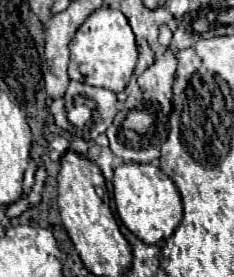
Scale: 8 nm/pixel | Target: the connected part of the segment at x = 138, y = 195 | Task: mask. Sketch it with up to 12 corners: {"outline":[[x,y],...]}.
{"outline":[[158,165],[114,169],[120,221],[144,243],[182,221],[176,185]]}

